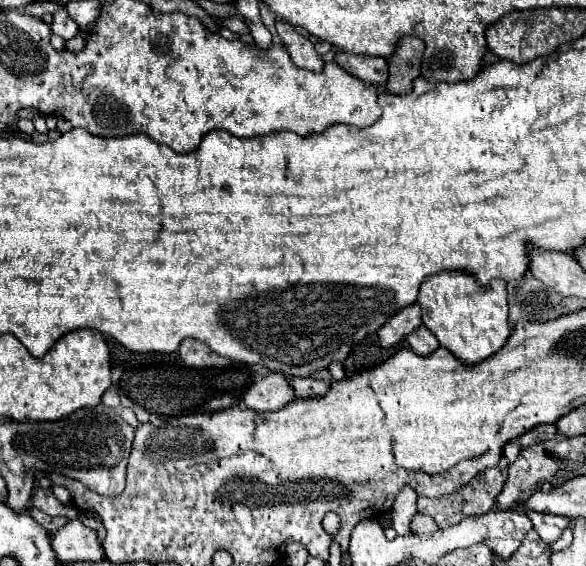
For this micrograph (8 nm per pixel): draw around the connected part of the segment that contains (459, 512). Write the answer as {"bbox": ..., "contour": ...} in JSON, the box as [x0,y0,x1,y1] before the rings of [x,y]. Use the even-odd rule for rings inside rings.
{"bbox":[417,456,509,528],"contour":[[[503,456],[503,458],[499,460],[497,466],[483,470],[483,472],[477,474],[469,484],[461,486],[461,488],[459,488],[455,494],[451,494],[451,496],[443,496],[443,498],[437,498],[437,500],[419,498],[419,500],[417,500],[417,512],[419,512],[419,514],[431,516],[431,518],[439,524],[439,528],[449,528],[449,526],[461,522],[463,518],[481,516],[481,514],[489,512],[489,510],[493,508],[493,502],[495,502],[499,490],[501,490],[503,484],[505,484],[505,478],[507,478],[507,466],[509,466],[509,462],[507,462],[507,458]]]}

